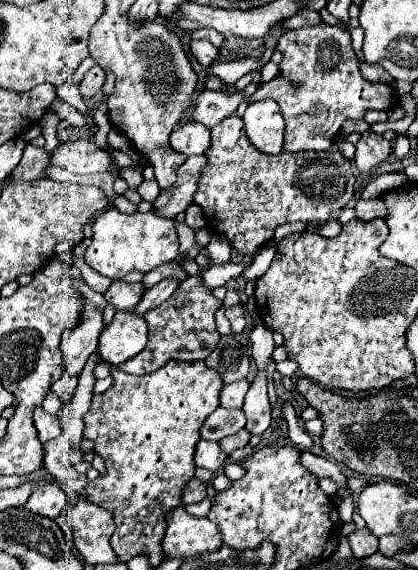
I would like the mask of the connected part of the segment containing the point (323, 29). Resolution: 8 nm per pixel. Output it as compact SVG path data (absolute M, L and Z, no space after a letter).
M322 23L286 31L278 41L278 51L284 53L280 63L282 73L274 81L262 83L248 101L274 99L282 107L286 119L286 151L324 151L334 143L346 119L362 119L366 109L390 111L398 103L398 95L390 85L370 83L362 77L346 27Z

